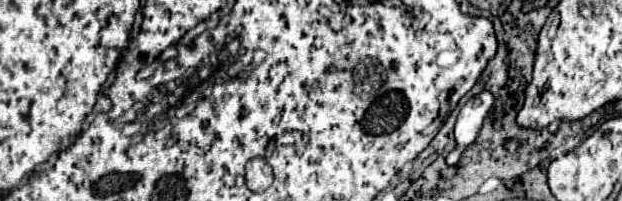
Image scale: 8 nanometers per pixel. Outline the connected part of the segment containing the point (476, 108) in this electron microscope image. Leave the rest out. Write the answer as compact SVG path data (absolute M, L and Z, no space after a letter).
M481 91L479 95L471 97L463 109L459 111L457 115L457 123L455 123L455 141L457 141L457 149L451 151L447 157L445 157L445 163L447 165L455 165L461 157L461 151L471 145L475 141L475 137L479 135L479 129L493 105L493 95L491 91Z

